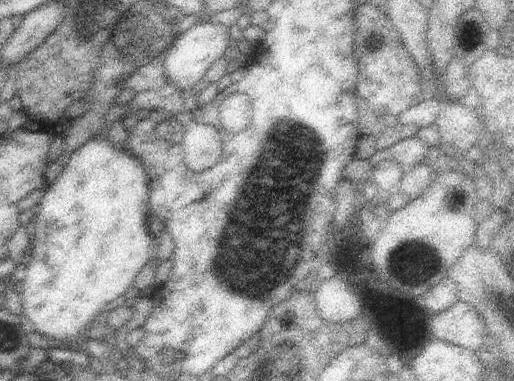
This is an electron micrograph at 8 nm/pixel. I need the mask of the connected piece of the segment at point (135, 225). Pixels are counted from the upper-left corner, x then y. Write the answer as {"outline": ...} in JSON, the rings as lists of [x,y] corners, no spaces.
{"outline":[[[105,137],[89,139],[71,153],[59,177],[51,183],[35,206],[34,233],[28,248],[33,259],[25,269],[21,291],[17,291],[22,318],[28,329],[61,349],[85,340],[91,321],[119,295],[123,295],[137,273],[149,261],[149,173],[131,153],[117,149]]]}

